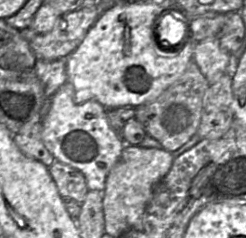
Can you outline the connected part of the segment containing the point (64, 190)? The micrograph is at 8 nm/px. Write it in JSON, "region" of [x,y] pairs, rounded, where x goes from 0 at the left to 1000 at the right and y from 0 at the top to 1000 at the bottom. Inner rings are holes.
{"region":[[[224,676],[199,702],[199,727],[228,773],[240,819],[337,853],[362,803],[346,739],[313,710]]]}

